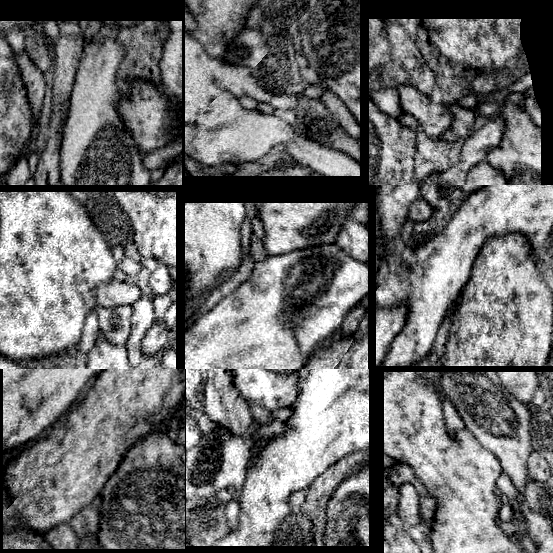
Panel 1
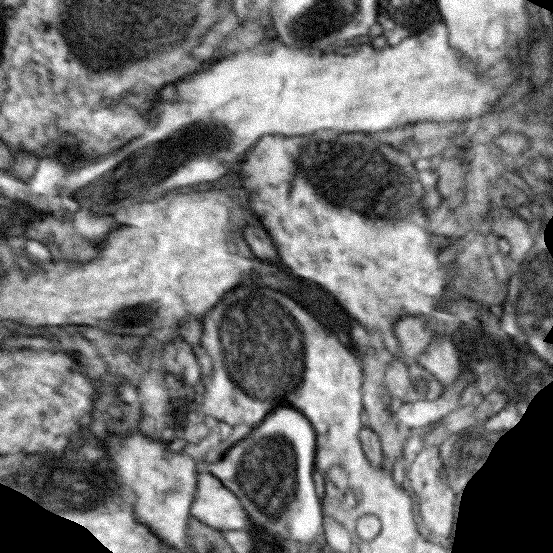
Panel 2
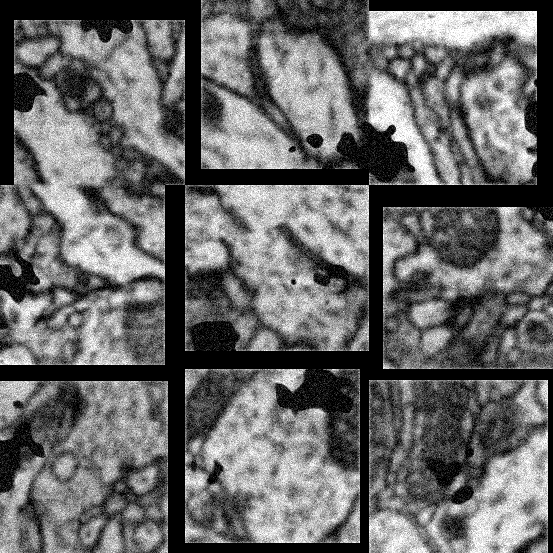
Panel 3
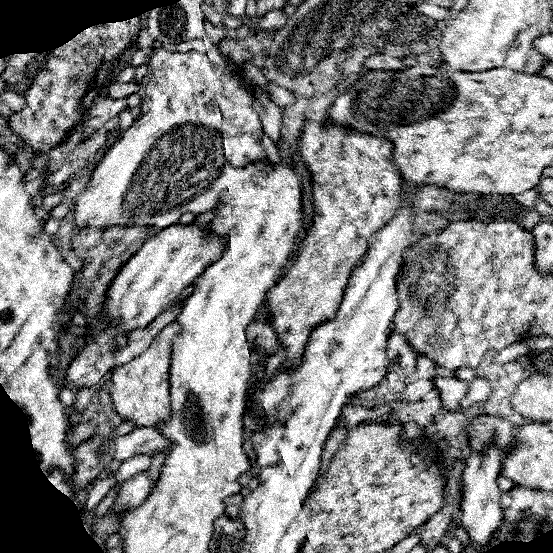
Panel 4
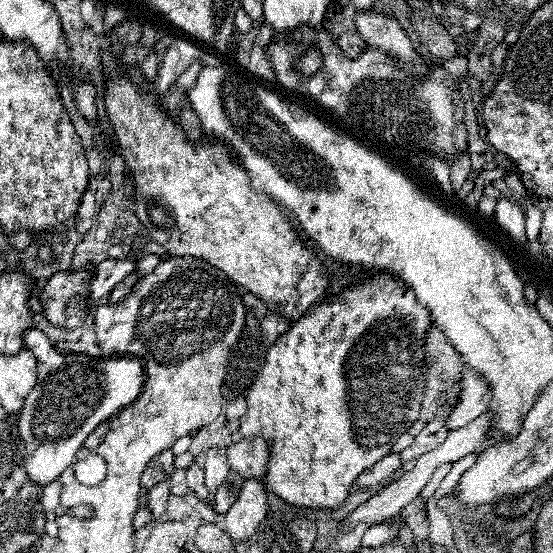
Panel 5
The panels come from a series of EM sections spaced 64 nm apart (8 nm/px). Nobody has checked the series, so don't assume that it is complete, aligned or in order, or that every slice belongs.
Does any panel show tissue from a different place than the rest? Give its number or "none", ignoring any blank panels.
none

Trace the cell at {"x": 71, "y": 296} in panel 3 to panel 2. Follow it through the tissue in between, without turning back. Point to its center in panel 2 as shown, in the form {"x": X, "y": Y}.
{"x": 192, "y": 330}

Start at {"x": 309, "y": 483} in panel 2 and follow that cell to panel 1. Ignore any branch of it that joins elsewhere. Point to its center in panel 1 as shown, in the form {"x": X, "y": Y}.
{"x": 494, "y": 417}

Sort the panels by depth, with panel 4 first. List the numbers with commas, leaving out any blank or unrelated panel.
4, 3, 1, 5, 2

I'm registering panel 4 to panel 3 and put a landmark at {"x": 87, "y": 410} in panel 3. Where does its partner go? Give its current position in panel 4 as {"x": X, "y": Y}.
{"x": 515, "y": 328}

